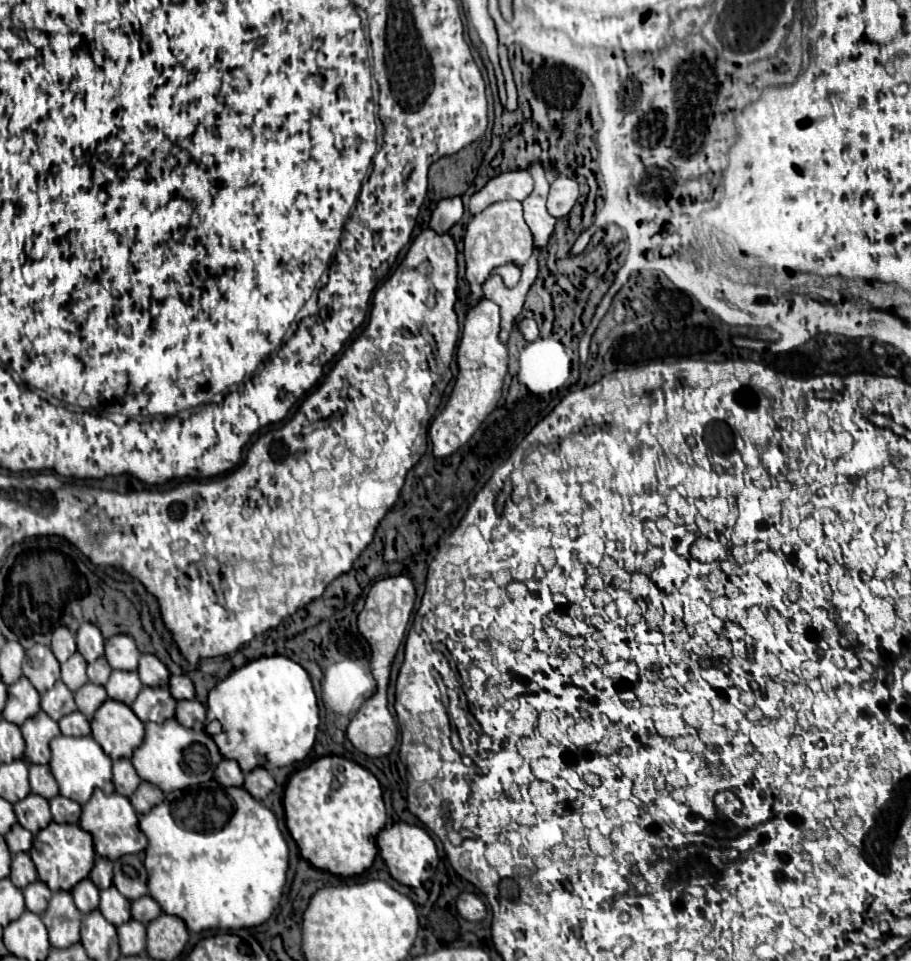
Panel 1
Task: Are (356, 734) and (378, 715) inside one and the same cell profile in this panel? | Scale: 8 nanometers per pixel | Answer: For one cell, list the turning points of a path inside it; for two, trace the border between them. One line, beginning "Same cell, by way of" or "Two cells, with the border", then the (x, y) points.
Same cell, by way of (363, 721)

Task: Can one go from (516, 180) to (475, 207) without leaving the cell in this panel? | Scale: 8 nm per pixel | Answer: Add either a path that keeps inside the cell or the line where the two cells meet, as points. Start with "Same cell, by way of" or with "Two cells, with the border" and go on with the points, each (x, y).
Same cell, by way of (497, 193)

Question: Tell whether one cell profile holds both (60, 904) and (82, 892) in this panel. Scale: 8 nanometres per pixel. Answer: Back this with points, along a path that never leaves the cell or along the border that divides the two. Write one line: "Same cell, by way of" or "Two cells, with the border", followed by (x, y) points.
Two cells, with the border (71, 892), (74, 904), (77, 906), (77, 909), (79, 909), (79, 911), (82, 914)

